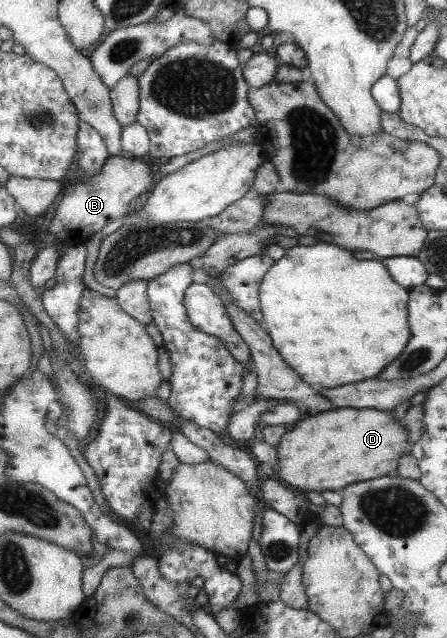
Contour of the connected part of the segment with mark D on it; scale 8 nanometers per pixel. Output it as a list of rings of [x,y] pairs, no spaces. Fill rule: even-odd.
[[[336,408],[330,412],[316,414],[312,418],[306,418],[298,422],[292,430],[288,430],[284,436],[280,436],[275,444],[276,472],[274,478],[279,482],[286,482],[295,491],[321,492],[323,490],[338,491],[346,485],[351,485],[360,480],[392,475],[398,466],[400,457],[408,453],[409,445],[406,440],[406,429],[403,423],[393,419],[390,411],[374,410],[372,408],[350,410],[350,408]]]

